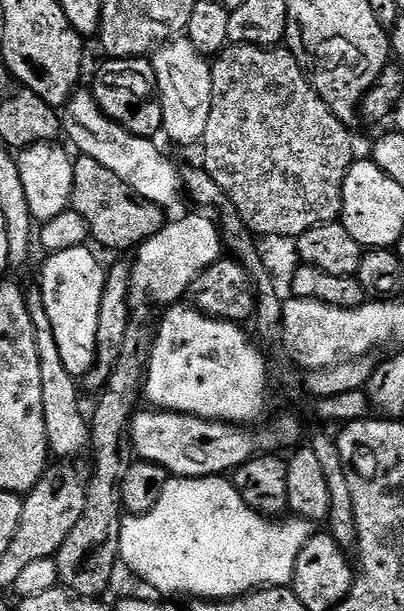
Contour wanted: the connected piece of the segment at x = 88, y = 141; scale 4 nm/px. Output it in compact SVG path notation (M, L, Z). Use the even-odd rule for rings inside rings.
M80 89L62 108L62 131L67 142L73 148L77 147L80 155L90 157L98 161L98 165L106 165L110 173L122 177L134 193L146 197L146 201L154 201L154 205L171 209L179 201L184 191L184 181L181 168L175 167L158 148L151 138L143 135L132 135L122 125L118 125L110 117L102 113L100 106L96 104L96 98L91 90Z

